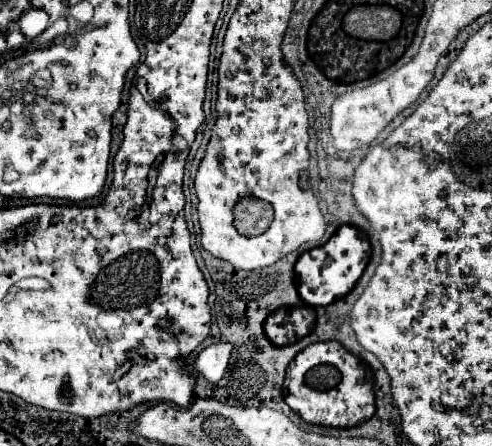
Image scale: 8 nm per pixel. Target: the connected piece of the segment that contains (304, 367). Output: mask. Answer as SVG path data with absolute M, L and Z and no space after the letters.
M337 340L315 342L301 350L289 364L283 386L287 390L285 402L311 424L351 428L375 414L373 372Z

